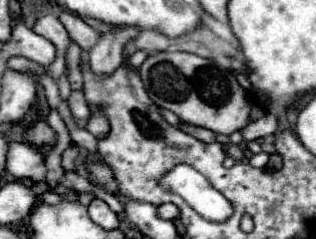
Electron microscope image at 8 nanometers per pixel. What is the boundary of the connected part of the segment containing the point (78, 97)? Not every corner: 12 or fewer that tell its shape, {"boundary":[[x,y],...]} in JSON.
{"boundary":[[73,91],[69,107],[77,125],[83,127],[89,119],[89,105],[81,91]]}

